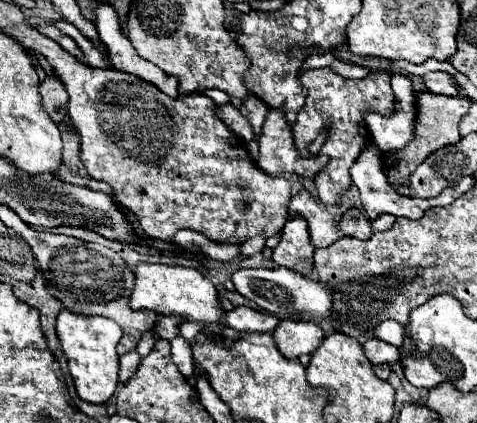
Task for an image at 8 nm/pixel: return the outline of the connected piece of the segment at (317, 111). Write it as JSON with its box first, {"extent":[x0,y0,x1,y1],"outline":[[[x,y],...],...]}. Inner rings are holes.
{"extent":[292,69,396,207],"outline":[[[308,69],[300,73],[302,87],[308,89],[308,97],[304,107],[296,115],[296,123],[292,127],[294,133],[294,145],[302,157],[316,157],[316,155],[328,155],[326,167],[312,179],[318,189],[318,199],[324,207],[336,205],[338,199],[350,189],[352,177],[350,167],[358,159],[358,155],[372,143],[372,137],[368,133],[364,115],[366,113],[378,113],[382,117],[390,117],[396,111],[396,99],[390,87],[392,73],[388,71],[370,71],[364,79],[346,79],[340,77],[334,69]],[[326,131],[326,141],[318,153],[310,153],[310,145],[314,139]]]}

